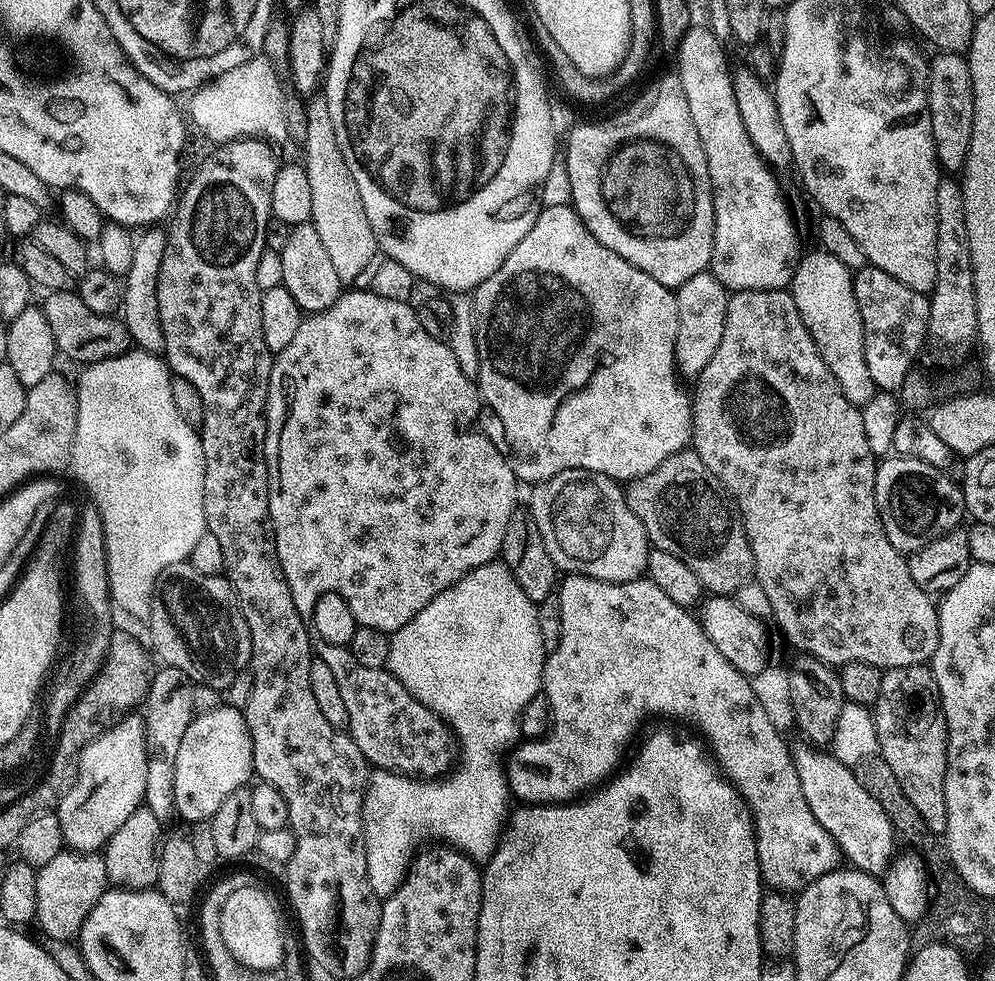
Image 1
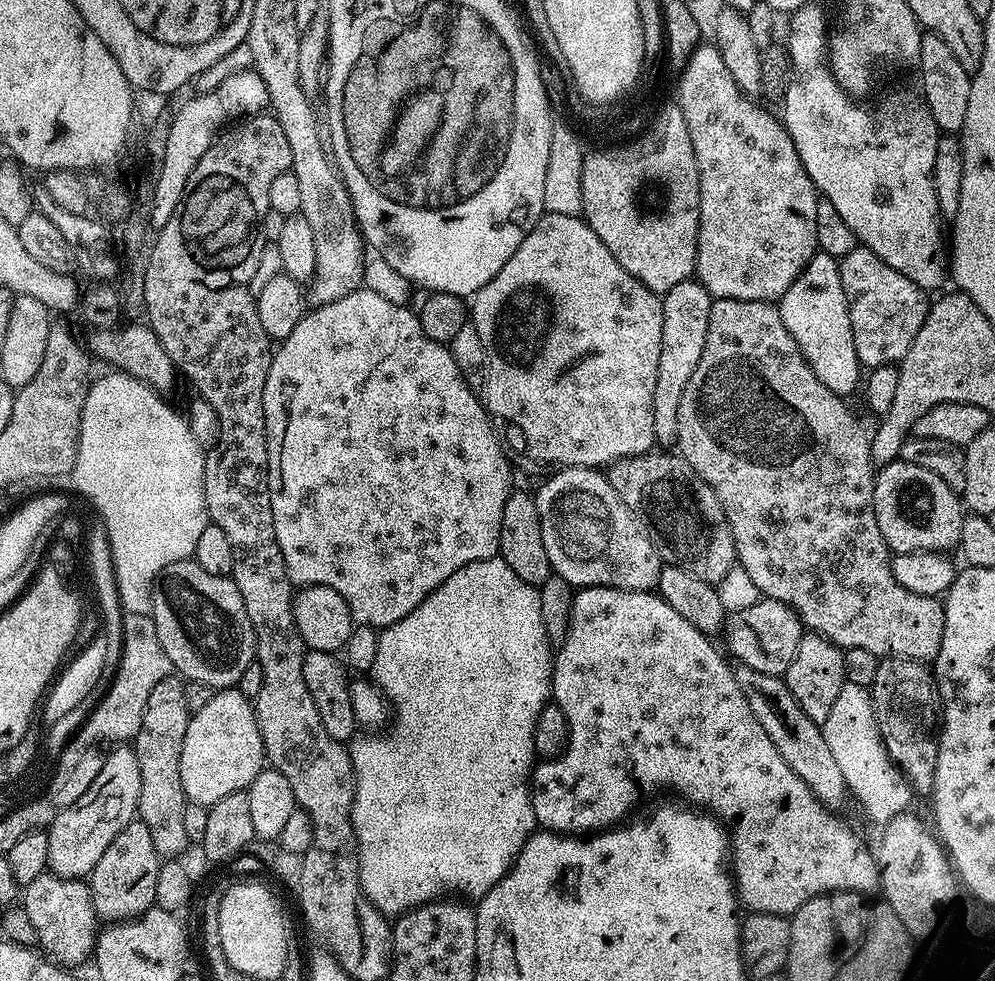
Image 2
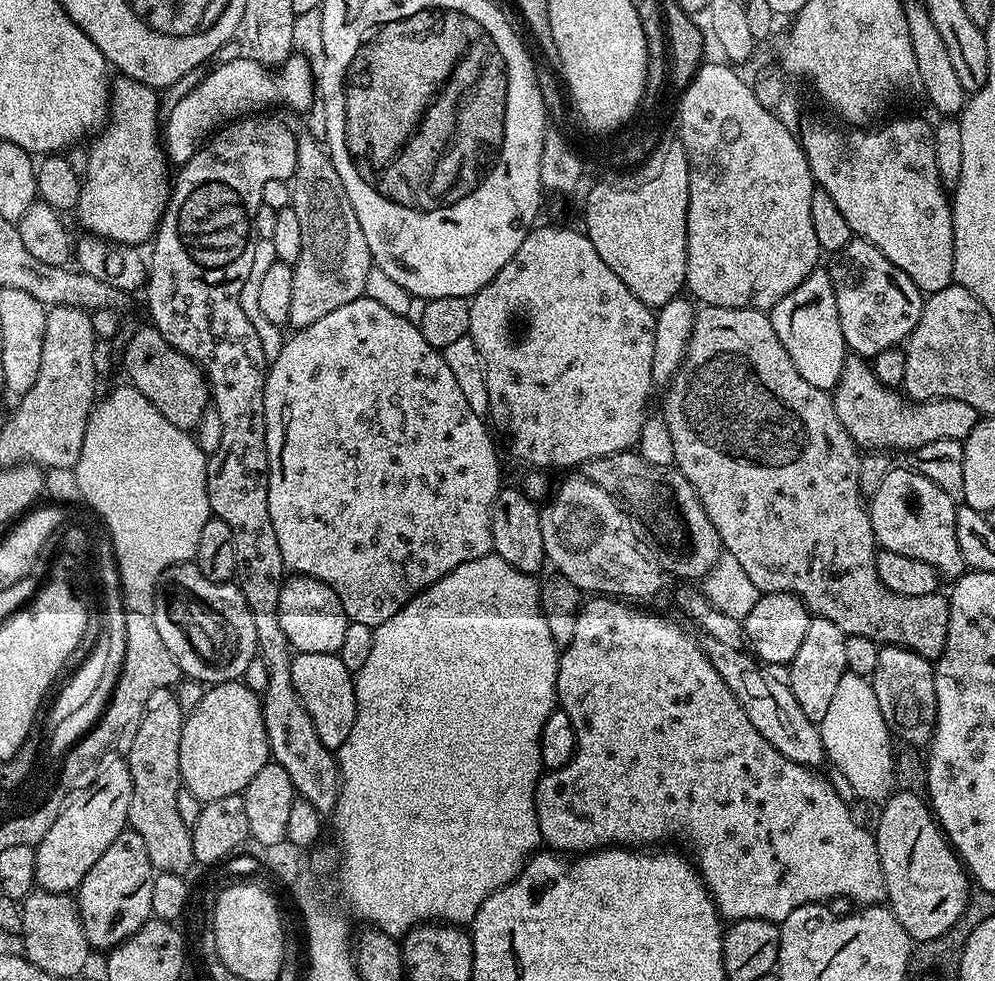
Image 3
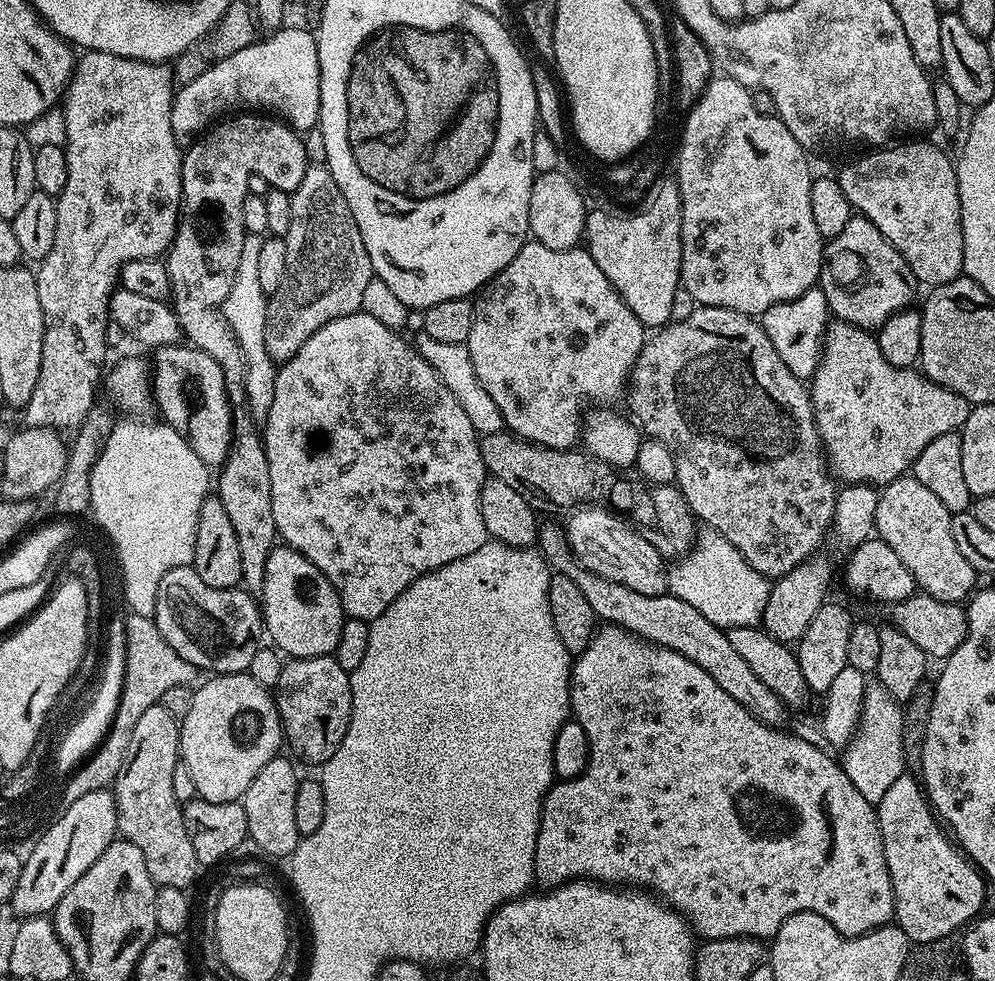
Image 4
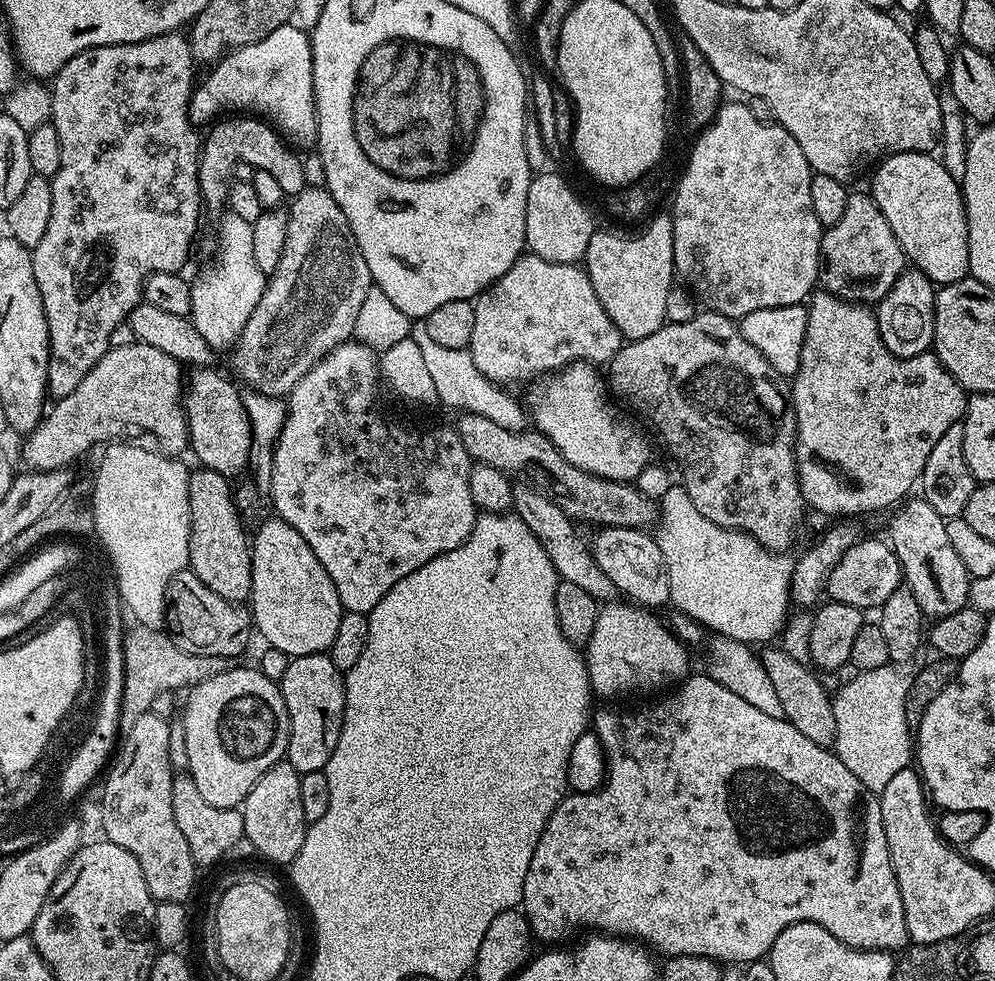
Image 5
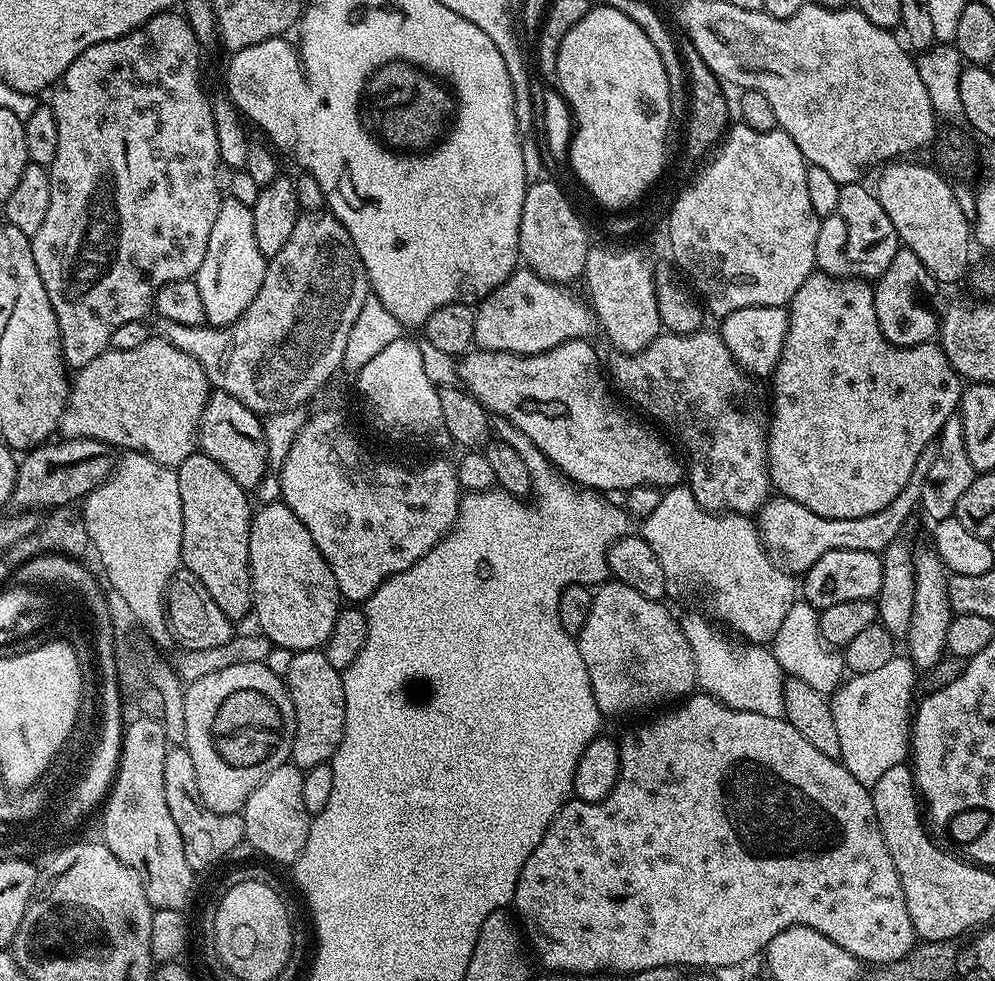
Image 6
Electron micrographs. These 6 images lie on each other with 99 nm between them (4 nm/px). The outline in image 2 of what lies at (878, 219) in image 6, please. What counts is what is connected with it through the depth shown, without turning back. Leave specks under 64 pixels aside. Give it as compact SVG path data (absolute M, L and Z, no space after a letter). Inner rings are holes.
M857 246L854 250L850 250L850 254L839 257L839 262L842 290L846 294L846 302L850 310L850 326L854 330L854 350L861 365L868 370L899 365L906 350L910 350L918 330L922 330L922 322L928 313L930 300L929 297L924 297L927 296L925 289L910 282L910 278L898 274L894 266L886 266L886 262L878 258L878 254L863 246Z

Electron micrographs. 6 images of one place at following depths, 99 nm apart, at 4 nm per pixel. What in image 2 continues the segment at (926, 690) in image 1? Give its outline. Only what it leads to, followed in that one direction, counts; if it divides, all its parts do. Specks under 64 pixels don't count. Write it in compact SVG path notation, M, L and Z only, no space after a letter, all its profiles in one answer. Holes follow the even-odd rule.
M881 659L878 675L874 677L870 691L880 737L890 758L895 762L896 769L904 775L917 797L931 797L934 790L934 770L938 762L938 693L933 669L918 660Z

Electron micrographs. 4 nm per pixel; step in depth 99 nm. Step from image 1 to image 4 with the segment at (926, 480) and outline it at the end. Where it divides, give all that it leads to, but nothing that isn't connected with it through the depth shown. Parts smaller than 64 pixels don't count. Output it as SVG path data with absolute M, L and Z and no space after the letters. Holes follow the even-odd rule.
M905 474L899 476L894 482L883 485L876 511L875 535L884 540L886 546L890 546L894 554L898 554L898 558L902 558L906 570L910 570L917 589L923 595L938 598L938 602L959 604L973 595L977 587L975 584L978 580L978 573L970 566L970 562L966 562L965 556L959 552L958 545L954 542L952 517L953 513L948 512L946 506L942 506L941 500L927 486L922 486L922 482L918 482L911 474Z

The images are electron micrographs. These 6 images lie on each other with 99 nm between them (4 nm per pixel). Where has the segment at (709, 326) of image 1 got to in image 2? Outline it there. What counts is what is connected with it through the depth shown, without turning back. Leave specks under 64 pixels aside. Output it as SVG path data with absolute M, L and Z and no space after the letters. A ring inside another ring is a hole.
M683 280L678 282L669 292L663 293L662 306L662 354L658 357L658 382L654 384L654 432L656 444L672 446L676 444L678 430L678 405L682 402L682 393L686 391L686 382L690 382L690 374L698 366L698 358L702 358L702 350L706 346L706 334L710 326L710 306L714 297L702 286L699 280Z

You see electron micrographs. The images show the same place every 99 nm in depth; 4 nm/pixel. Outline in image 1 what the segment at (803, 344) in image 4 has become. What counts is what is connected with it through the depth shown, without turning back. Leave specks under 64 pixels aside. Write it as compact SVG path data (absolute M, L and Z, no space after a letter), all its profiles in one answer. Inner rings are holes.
M805 251L796 265L790 285L794 306L798 306L798 314L806 330L810 330L810 338L814 338L814 346L818 346L818 354L822 354L822 362L826 362L826 366L830 366L830 374L838 378L842 394L846 394L852 404L863 406L870 402L878 389L866 366L862 314L858 314L858 298L854 298L852 285L854 272L842 266L834 254L815 251Z

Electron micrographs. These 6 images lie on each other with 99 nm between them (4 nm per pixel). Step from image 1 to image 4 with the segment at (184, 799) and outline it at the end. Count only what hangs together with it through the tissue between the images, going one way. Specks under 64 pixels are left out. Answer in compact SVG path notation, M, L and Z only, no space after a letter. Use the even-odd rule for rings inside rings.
M247 672L216 674L208 678L208 681L204 685L202 684L193 691L190 710L187 712L186 718L180 721L180 758L183 764L190 770L192 777L194 777L194 786L196 787L196 794L199 799L209 800L210 802L239 801L250 786L250 782L254 782L254 774L258 774L258 770L262 770L262 766L266 766L266 762L270 762L281 751L282 725L280 722L280 711L276 708L273 693L269 689L258 686L258 682L254 682L254 678L250 678Z

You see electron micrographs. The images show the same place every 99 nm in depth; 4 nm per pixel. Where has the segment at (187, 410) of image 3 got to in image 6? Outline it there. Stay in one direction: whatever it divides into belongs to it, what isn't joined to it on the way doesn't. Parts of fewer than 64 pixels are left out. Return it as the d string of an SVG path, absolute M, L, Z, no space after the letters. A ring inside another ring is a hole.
M216 390L209 397L200 420L198 442L201 451L220 466L246 490L258 485L266 476L268 451L261 417L238 402L233 395Z

